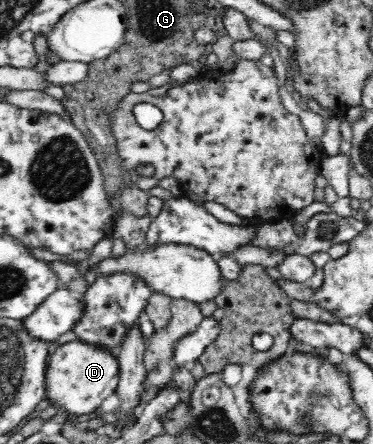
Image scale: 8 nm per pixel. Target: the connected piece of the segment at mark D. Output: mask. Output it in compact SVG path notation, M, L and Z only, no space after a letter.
M74 340L57 346L50 356L47 366L46 395L50 410L61 407L68 414L86 418L93 415L109 395L114 393L119 383L119 358L107 346Z

